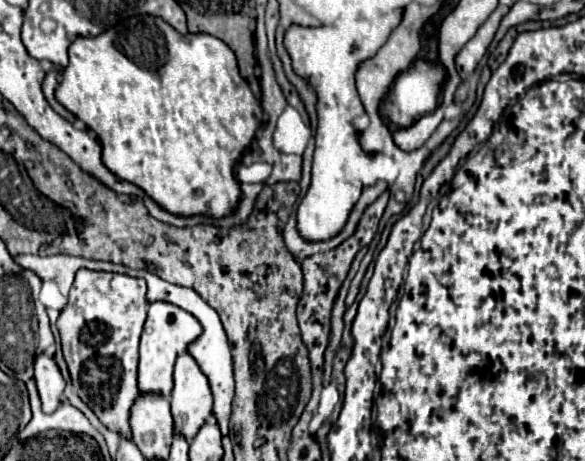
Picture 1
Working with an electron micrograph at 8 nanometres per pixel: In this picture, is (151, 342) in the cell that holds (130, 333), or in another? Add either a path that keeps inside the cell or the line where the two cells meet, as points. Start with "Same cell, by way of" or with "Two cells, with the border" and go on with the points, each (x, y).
Two cells, with the border (139, 394), (139, 388), (137, 385), (139, 345), (141, 335), (144, 329), (144, 324), (147, 320), (147, 311), (149, 308), (149, 303)

